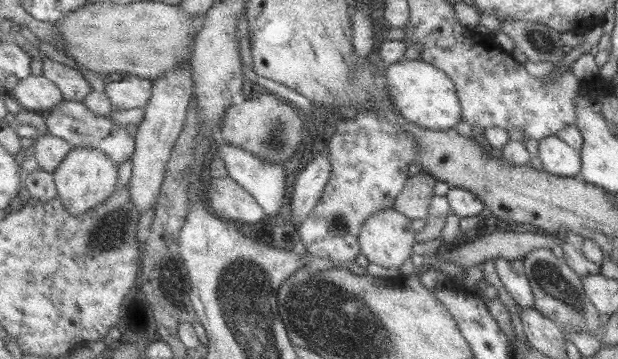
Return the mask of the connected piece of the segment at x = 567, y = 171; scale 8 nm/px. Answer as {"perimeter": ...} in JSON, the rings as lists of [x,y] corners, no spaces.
{"perimeter":[[[556,135],[541,138],[537,144],[538,158],[543,170],[554,176],[573,177],[580,172],[579,152]]]}

